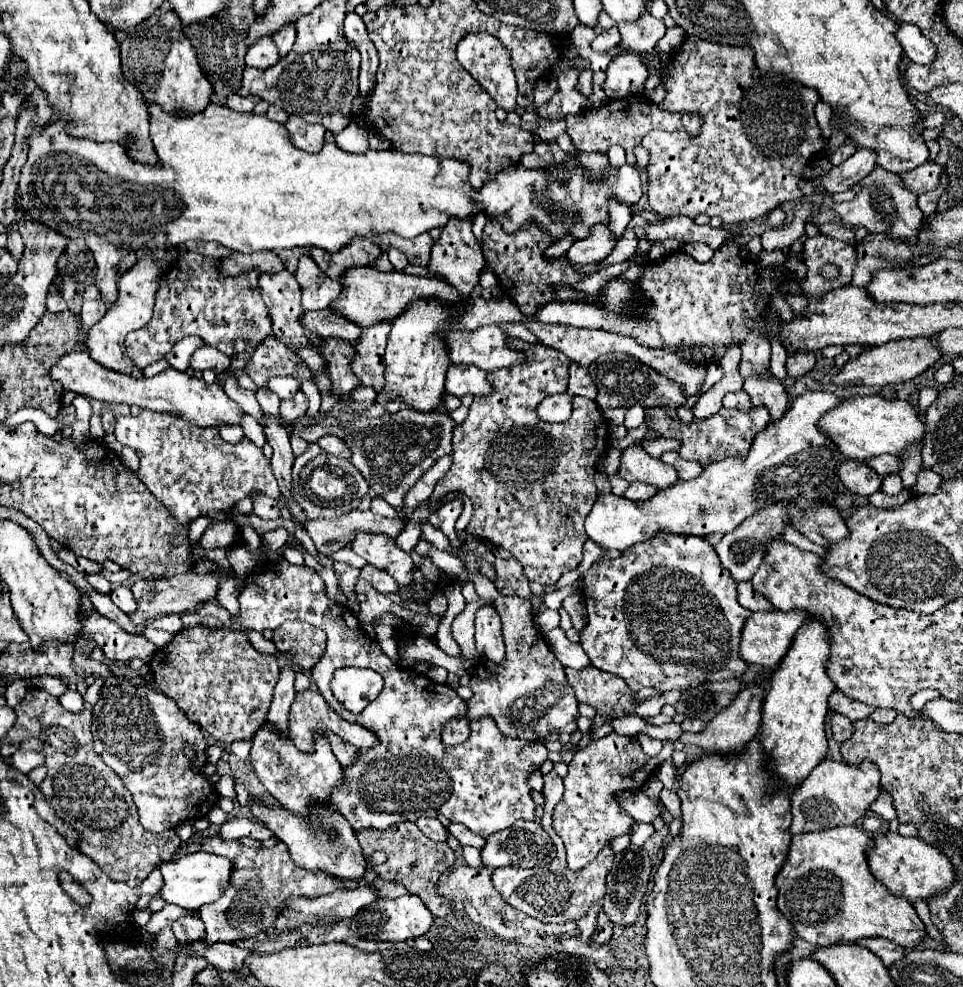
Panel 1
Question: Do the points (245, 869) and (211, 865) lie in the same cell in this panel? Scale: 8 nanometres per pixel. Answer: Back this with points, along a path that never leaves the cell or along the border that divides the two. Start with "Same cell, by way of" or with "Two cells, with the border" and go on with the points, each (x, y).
Two cells, with the border (199, 910), (203, 906), (215, 903), (231, 887), (232, 871), (235, 870), (235, 866), (233, 866), (232, 862), (229, 862), (228, 858), (200, 849)

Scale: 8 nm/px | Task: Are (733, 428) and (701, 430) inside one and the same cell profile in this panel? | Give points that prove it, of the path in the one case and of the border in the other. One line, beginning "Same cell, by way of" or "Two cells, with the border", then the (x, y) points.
Same cell, by way of (718, 434)

